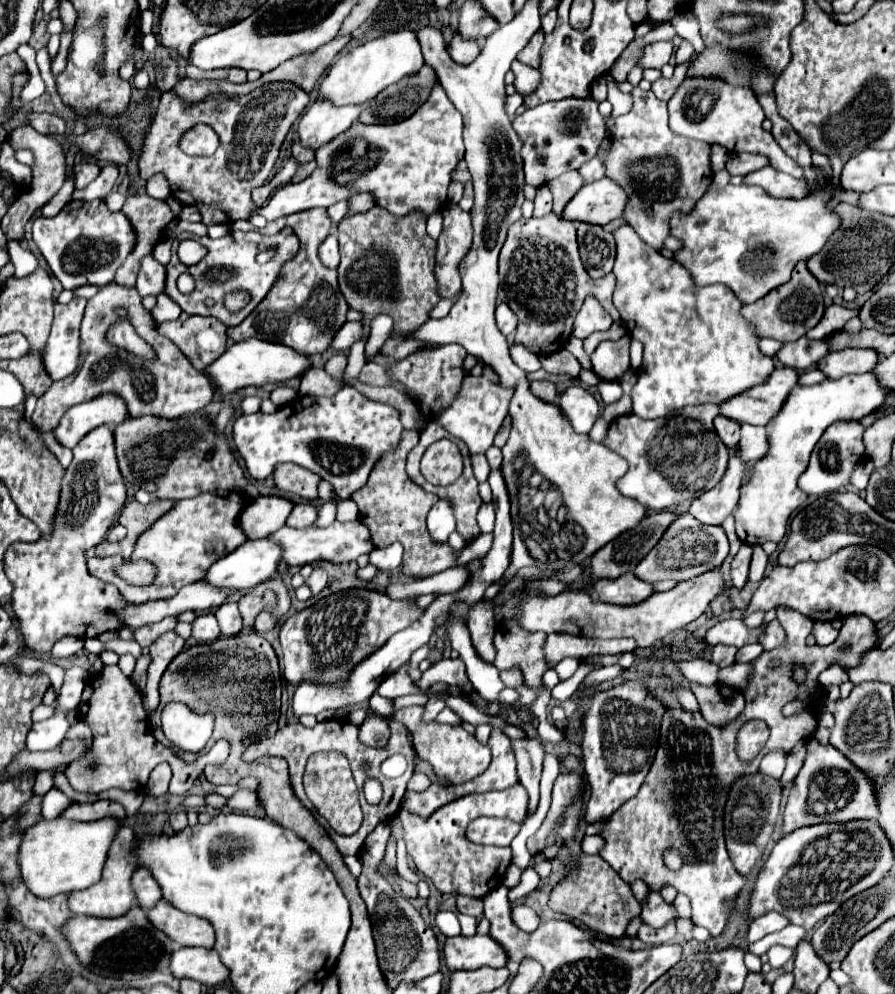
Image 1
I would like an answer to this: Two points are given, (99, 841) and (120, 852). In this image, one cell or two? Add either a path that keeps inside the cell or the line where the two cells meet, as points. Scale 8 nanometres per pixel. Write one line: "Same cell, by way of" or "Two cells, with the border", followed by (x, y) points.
Two cells, with the border (69, 893), (85, 890), (102, 879), (108, 852), (112, 842), (115, 840), (115, 833), (118, 833), (118, 830), (123, 825)

